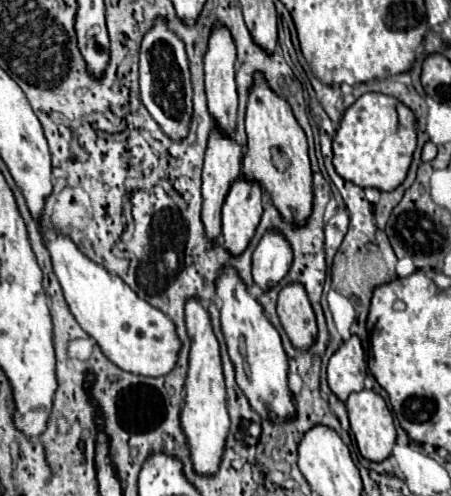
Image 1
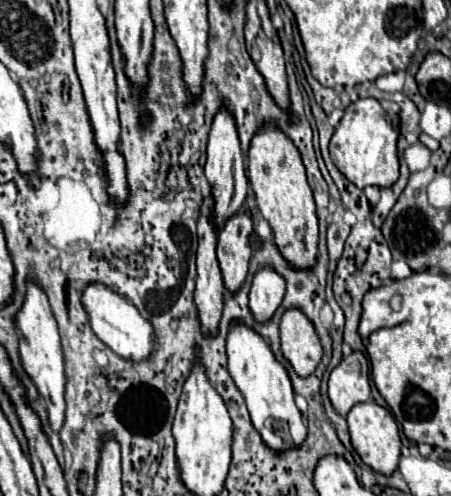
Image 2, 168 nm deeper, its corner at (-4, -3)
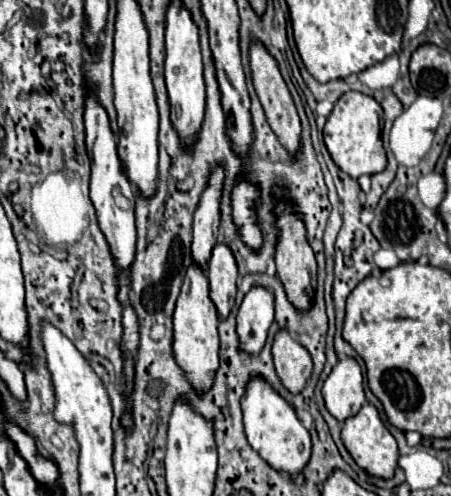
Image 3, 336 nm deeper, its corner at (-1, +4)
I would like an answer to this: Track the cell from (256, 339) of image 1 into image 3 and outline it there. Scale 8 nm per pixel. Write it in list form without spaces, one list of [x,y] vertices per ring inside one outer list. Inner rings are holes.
[[[251,378],[245,386],[241,408],[245,434],[251,448],[259,452],[259,456],[265,462],[269,462],[275,470],[297,476],[311,456],[311,438],[307,428],[297,418],[295,410],[291,408],[291,404],[287,404],[285,398],[265,378]]]

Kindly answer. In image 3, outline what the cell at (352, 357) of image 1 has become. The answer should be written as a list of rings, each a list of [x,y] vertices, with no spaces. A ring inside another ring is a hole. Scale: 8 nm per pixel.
[[[343,358],[337,362],[337,366],[333,366],[323,384],[323,398],[327,410],[339,422],[359,412],[365,402],[365,390],[363,372],[355,358]]]

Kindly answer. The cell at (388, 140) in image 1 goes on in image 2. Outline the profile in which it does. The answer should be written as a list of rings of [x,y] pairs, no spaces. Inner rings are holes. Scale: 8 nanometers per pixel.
[[[358,99],[354,101],[340,119],[332,139],[330,139],[330,157],[340,173],[350,179],[356,187],[364,189],[368,185],[390,187],[398,179],[398,127],[388,123],[386,111],[376,99]]]

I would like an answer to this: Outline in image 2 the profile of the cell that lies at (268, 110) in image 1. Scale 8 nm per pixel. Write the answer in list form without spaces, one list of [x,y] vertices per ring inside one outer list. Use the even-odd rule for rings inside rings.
[[[266,123],[252,139],[248,151],[248,177],[256,195],[258,211],[268,221],[282,257],[294,269],[304,271],[314,267],[318,255],[318,217],[312,189],[306,181],[306,169],[294,143],[270,123]]]

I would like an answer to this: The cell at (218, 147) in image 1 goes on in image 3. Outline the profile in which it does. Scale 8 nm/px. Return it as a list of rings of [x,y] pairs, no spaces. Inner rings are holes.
[[[191,264],[183,280],[181,294],[173,314],[173,338],[175,338],[173,352],[175,358],[179,360],[179,366],[187,372],[187,378],[191,380],[191,384],[195,384],[195,390],[199,392],[211,388],[215,370],[219,366],[219,332],[217,332],[219,316],[209,294],[211,290],[205,270],[199,264]]]

